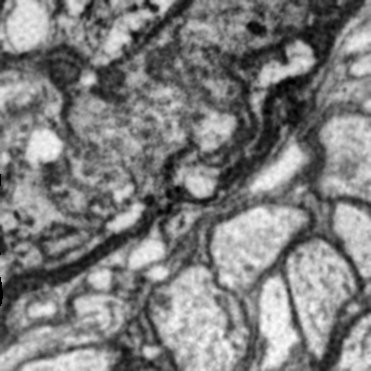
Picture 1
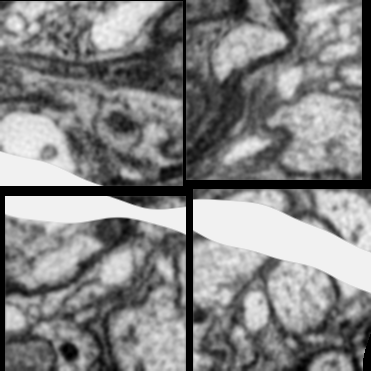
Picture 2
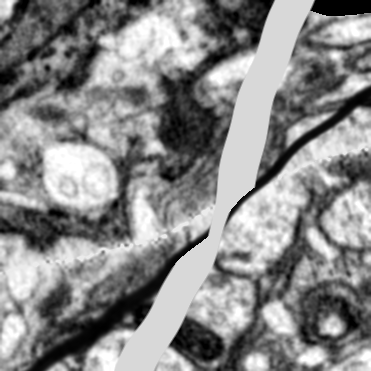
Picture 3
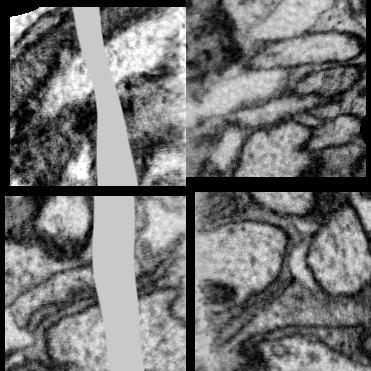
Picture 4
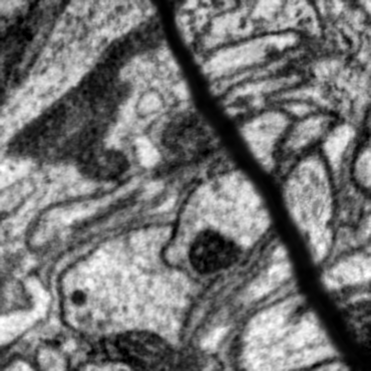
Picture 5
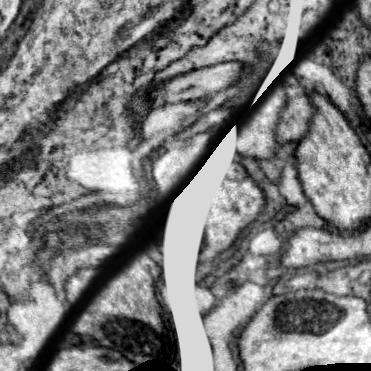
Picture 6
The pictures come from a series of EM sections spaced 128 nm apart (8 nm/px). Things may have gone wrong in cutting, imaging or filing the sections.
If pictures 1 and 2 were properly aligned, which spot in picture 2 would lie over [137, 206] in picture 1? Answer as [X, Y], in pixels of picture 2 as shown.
[117, 223]

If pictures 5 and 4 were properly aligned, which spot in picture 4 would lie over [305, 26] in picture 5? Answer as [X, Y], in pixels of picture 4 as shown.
[332, 37]

